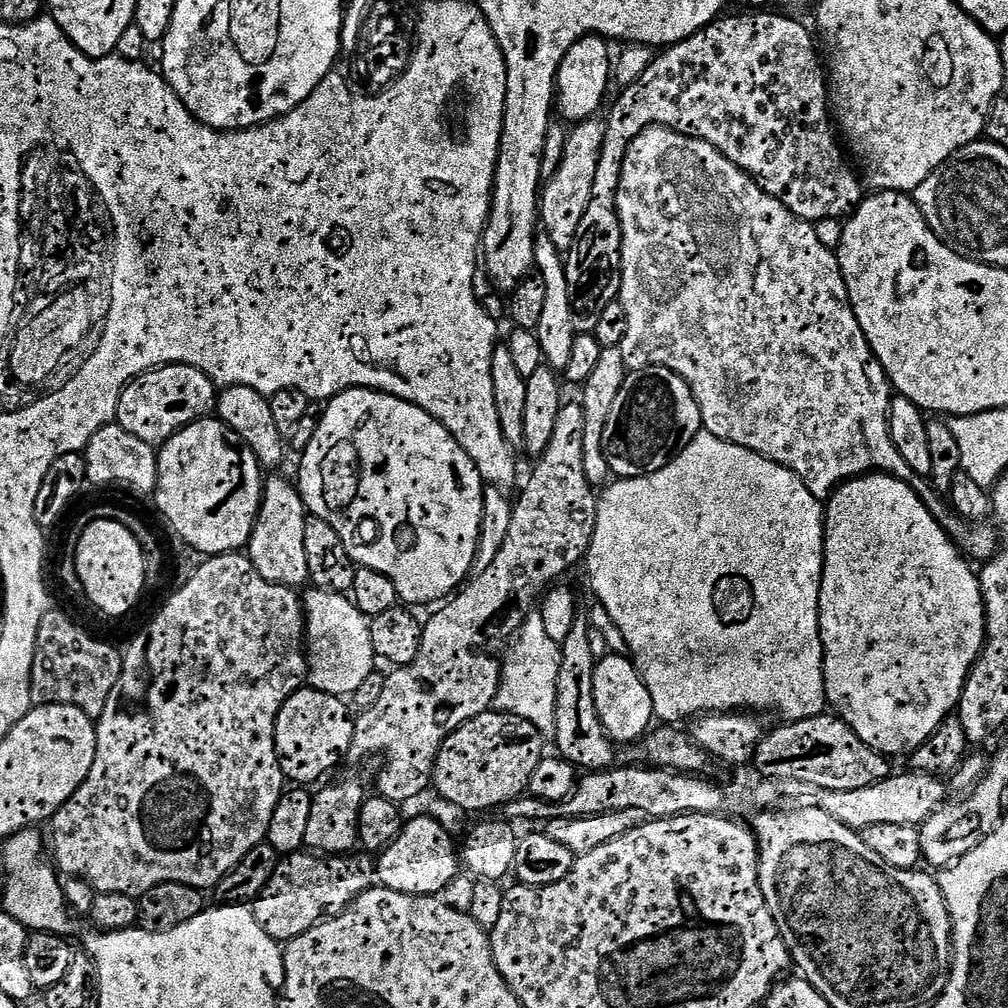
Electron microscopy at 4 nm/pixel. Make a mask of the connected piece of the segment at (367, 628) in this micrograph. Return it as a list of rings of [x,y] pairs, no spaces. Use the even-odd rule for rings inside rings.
[[[309,587],[308,593],[303,593],[302,603],[304,605],[304,619],[306,621],[306,659],[308,661],[307,679],[310,681],[311,687],[316,688],[320,692],[325,692],[331,696],[338,696],[341,698],[348,698],[351,692],[356,692],[368,679],[372,676],[372,667],[378,664],[378,657],[374,650],[374,642],[372,641],[372,626],[369,617],[363,616],[358,610],[355,600],[349,598],[345,593],[332,591],[331,588]]]

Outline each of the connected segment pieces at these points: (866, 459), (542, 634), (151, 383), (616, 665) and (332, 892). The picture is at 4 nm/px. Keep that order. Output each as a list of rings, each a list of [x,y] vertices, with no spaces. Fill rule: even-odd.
[[[657,127],[647,128],[639,140],[628,148],[628,157],[624,159],[624,167],[620,171],[620,188],[616,191],[615,215],[620,216],[620,228],[624,231],[624,245],[620,248],[620,260],[624,263],[624,269],[620,272],[620,304],[624,307],[624,320],[628,325],[624,328],[620,352],[624,355],[625,369],[649,368],[660,364],[674,370],[692,385],[692,393],[702,410],[703,431],[789,468],[807,484],[810,494],[814,494],[822,502],[827,501],[841,484],[865,474],[887,474],[898,480],[909,481],[929,510],[933,514],[939,514],[940,524],[956,541],[961,552],[973,561],[987,562],[993,558],[997,548],[992,542],[984,544],[978,530],[966,530],[969,521],[956,512],[947,510],[941,514],[944,504],[940,500],[943,499],[925,477],[916,474],[896,449],[892,440],[894,389],[883,366],[868,345],[862,326],[858,326],[858,318],[851,304],[848,303],[848,287],[842,278],[837,253],[833,249],[831,252],[824,245],[823,238],[816,233],[815,223],[798,218],[782,201],[764,191],[747,172],[736,164],[731,164],[714,145],[694,136],[683,136],[680,132],[673,132],[671,128]]]
[[[539,610],[528,613],[528,619],[516,633],[510,647],[512,649],[502,656],[500,689],[495,707],[501,712],[509,712],[511,716],[534,722],[540,732],[555,733],[556,699],[562,679],[562,648],[557,640],[546,634],[546,622]]]
[[[161,364],[143,376],[135,376],[120,391],[115,423],[142,438],[142,442],[163,446],[187,424],[205,419],[215,409],[217,395],[217,385],[202,370],[189,364]]]
[[[627,655],[624,656],[604,656],[601,660],[599,657],[595,661],[594,667],[590,672],[592,689],[596,699],[596,708],[600,711],[600,719],[607,735],[612,740],[614,738],[616,740],[637,739],[636,741],[639,741],[649,731],[650,725],[654,720],[652,699],[650,698],[650,690],[646,686],[644,679],[640,677],[640,671],[637,670],[635,663]]]
[[[301,850],[285,855],[274,870],[270,882],[260,891],[251,905],[256,920],[277,942],[287,942],[301,936],[306,930],[319,924],[325,917],[331,918],[353,904],[363,892],[374,884],[374,864],[368,860],[355,860],[355,855],[329,856]],[[261,896],[272,896],[264,904]]]

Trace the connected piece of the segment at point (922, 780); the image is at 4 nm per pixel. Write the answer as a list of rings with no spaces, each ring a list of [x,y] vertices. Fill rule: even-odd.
[[[907,770],[901,776],[889,774],[885,780],[866,786],[862,790],[846,790],[845,792],[824,792],[822,806],[834,818],[848,828],[863,830],[871,824],[894,822],[895,824],[923,824],[933,810],[945,803],[944,783],[941,777],[931,772]]]

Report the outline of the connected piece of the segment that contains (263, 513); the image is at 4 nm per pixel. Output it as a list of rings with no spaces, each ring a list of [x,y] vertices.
[[[282,477],[269,479],[264,485],[264,499],[260,502],[260,512],[256,515],[256,524],[252,527],[252,537],[246,545],[246,555],[252,565],[266,578],[275,584],[289,586],[307,585],[308,572],[306,546],[303,545],[303,531],[306,530],[308,516],[300,489]]]

